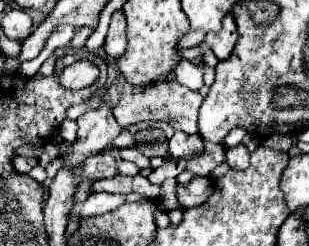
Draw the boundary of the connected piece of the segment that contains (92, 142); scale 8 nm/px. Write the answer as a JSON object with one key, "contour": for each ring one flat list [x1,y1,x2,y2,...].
{"contour":[[103,104,99,110,89,110,77,120,77,124,77,144,73,144,73,148,61,156,69,170,77,170,85,158,101,154,121,134,121,126,113,118,113,112,107,108,107,104]]}

